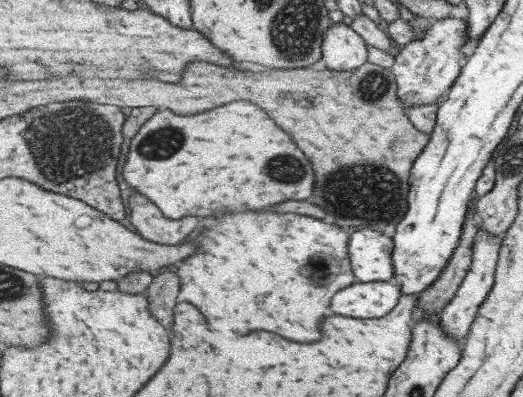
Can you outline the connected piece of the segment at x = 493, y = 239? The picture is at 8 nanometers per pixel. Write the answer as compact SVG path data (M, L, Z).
M482 227L479 228L478 237L476 242L474 242L473 265L466 279L462 282L461 287L458 288L457 295L454 296L454 299L445 307L439 317L442 328L450 336L458 338L458 340L465 341L468 339L474 320L477 319L478 312L481 311L482 301L484 301L484 297L488 295L488 291L492 287L495 266L497 265L497 253L503 235L504 233L490 234L490 232L486 232Z

